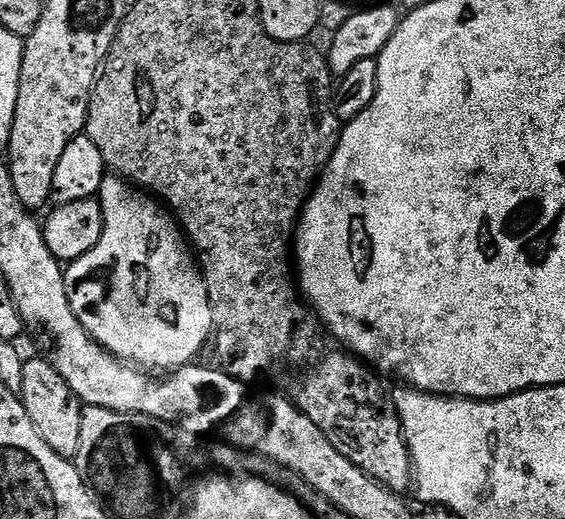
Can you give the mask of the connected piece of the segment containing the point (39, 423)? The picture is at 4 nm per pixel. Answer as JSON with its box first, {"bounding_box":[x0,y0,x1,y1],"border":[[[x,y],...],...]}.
{"bounding_box":[20,359,84,461],"border":[[[49,359],[26,360],[20,399],[28,418],[32,418],[32,426],[36,426],[36,434],[40,434],[40,438],[44,438],[44,442],[60,454],[60,458],[73,461],[80,450],[80,422],[84,405]]]}

